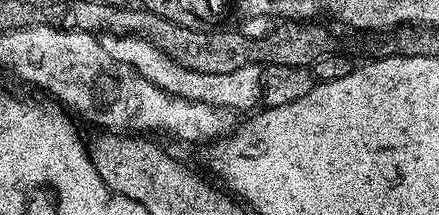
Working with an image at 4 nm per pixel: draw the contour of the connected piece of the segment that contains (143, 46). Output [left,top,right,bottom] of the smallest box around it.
[100,32,263,111]

